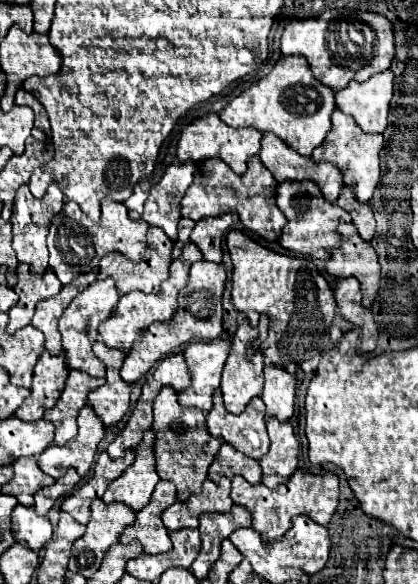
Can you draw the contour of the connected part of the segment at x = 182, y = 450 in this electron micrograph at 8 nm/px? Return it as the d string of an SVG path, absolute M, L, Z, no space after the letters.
M162 388L160 394L154 400L154 424L152 424L152 432L156 436L154 440L154 458L156 458L156 472L162 480L170 480L176 484L176 498L180 502L188 500L190 496L198 494L202 488L202 482L208 478L208 466L212 464L214 456L218 454L222 442L218 438L212 438L206 430L206 418L200 410L196 408L182 408L176 402L178 394L172 388Z

